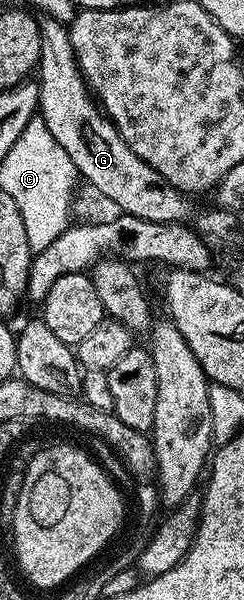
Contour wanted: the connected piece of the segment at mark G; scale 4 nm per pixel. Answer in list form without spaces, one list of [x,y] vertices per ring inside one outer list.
[[[44,18],[39,24],[41,33],[41,53],[39,54],[39,65],[37,68],[37,82],[39,84],[39,110],[38,114],[43,117],[45,125],[53,133],[58,144],[69,155],[73,165],[78,171],[78,178],[84,184],[93,185],[94,188],[110,198],[120,206],[122,214],[141,217],[147,223],[182,223],[191,211],[192,200],[182,191],[170,187],[163,182],[161,173],[153,169],[121,137],[121,133],[111,123],[108,115],[103,113],[102,107],[93,98],[91,88],[87,86],[87,80],[79,71],[77,57],[73,53],[70,30],[64,24],[55,19]]]

